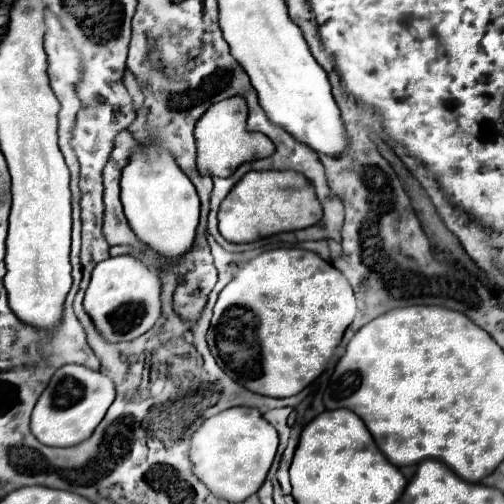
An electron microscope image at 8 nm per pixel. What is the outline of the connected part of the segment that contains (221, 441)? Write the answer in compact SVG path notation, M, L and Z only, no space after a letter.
M229 408L207 418L197 432L191 436L189 460L197 478L211 490L215 498L227 502L243 502L255 494L271 468L271 462L277 452L277 432L257 408Z

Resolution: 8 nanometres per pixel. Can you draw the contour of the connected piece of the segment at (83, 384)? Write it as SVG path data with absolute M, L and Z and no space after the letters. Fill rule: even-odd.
M65 364L53 374L49 386L35 404L31 432L47 446L77 446L93 434L113 400L115 386L107 374L81 364Z

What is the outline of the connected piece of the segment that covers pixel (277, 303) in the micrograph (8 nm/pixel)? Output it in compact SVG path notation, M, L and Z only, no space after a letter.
M279 248L247 262L223 288L207 342L229 378L251 392L287 398L321 376L353 318L353 288L337 268L315 252Z

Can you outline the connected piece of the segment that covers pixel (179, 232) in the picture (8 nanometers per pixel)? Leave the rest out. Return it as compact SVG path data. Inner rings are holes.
M141 146L133 152L121 176L121 202L131 230L157 254L167 260L177 260L193 248L199 226L199 196L167 150L159 146Z

